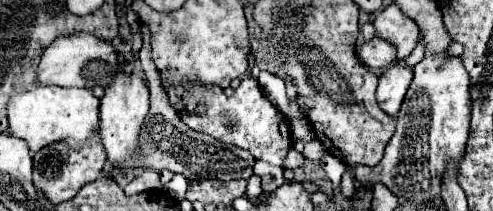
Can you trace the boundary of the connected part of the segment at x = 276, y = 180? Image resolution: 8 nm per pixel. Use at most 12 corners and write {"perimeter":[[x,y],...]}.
{"perimeter":[[255,161],[263,193],[279,189],[283,167]]}

